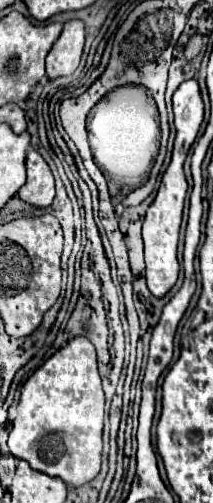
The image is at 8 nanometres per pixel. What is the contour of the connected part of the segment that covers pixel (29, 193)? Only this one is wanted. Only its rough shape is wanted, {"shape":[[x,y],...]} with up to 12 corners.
{"shape":[[34,149],[26,155],[28,179],[18,197],[48,207],[56,195],[54,177]]}

